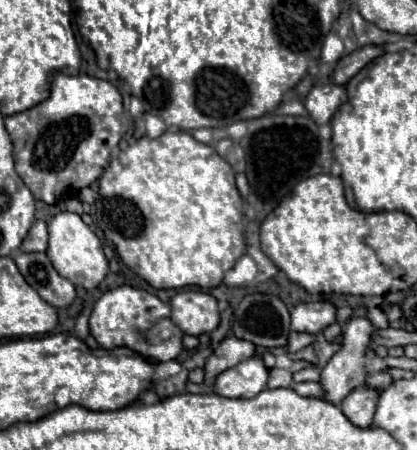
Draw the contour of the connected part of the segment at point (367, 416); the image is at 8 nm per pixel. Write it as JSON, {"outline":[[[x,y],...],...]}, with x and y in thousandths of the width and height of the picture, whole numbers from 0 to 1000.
{"outline":[[[854,862],[820,889],[825,924],[859,951],[882,951],[892,942],[892,924],[902,911],[906,871],[887,862]]]}

